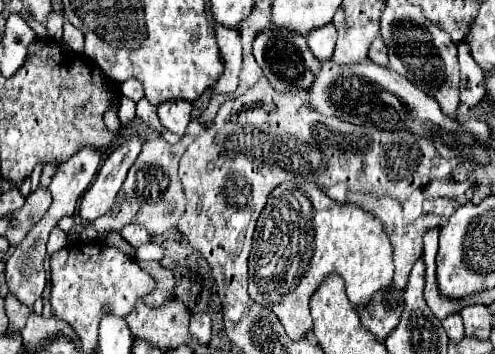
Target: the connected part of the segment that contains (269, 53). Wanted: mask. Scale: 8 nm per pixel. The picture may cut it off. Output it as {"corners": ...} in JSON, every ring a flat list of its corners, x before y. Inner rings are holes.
{"corners":[[265,27,261,35,255,37,253,41,253,55,257,63,263,69,263,75,269,79,273,89,277,91,289,91,289,89,305,89,313,81,313,71,321,67,321,61,309,51,307,39,301,33,293,33,289,29,279,29,279,27]]}

